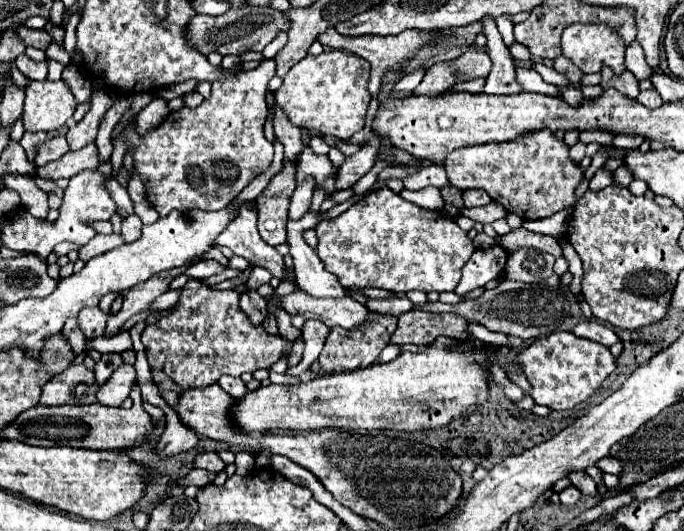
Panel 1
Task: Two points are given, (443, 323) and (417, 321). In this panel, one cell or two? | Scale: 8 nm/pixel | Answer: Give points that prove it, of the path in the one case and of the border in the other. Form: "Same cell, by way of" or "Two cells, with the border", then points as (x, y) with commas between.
Same cell, by way of (430, 323)

